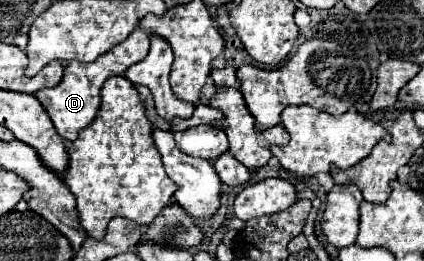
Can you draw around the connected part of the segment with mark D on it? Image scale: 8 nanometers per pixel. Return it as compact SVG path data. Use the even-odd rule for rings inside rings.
M135 29L125 41L121 41L117 47L113 47L113 51L109 51L107 55L101 55L101 59L95 59L93 63L81 63L81 61L69 61L65 71L63 71L63 79L61 85L53 87L53 89L41 89L35 93L35 97L41 101L41 105L45 107L45 111L49 113L57 133L67 139L67 141L75 141L77 133L81 129L85 129L97 115L99 105L101 105L101 87L109 77L115 75L123 75L127 71L127 67L139 63L147 53L149 53L149 45L151 39L143 29Z

